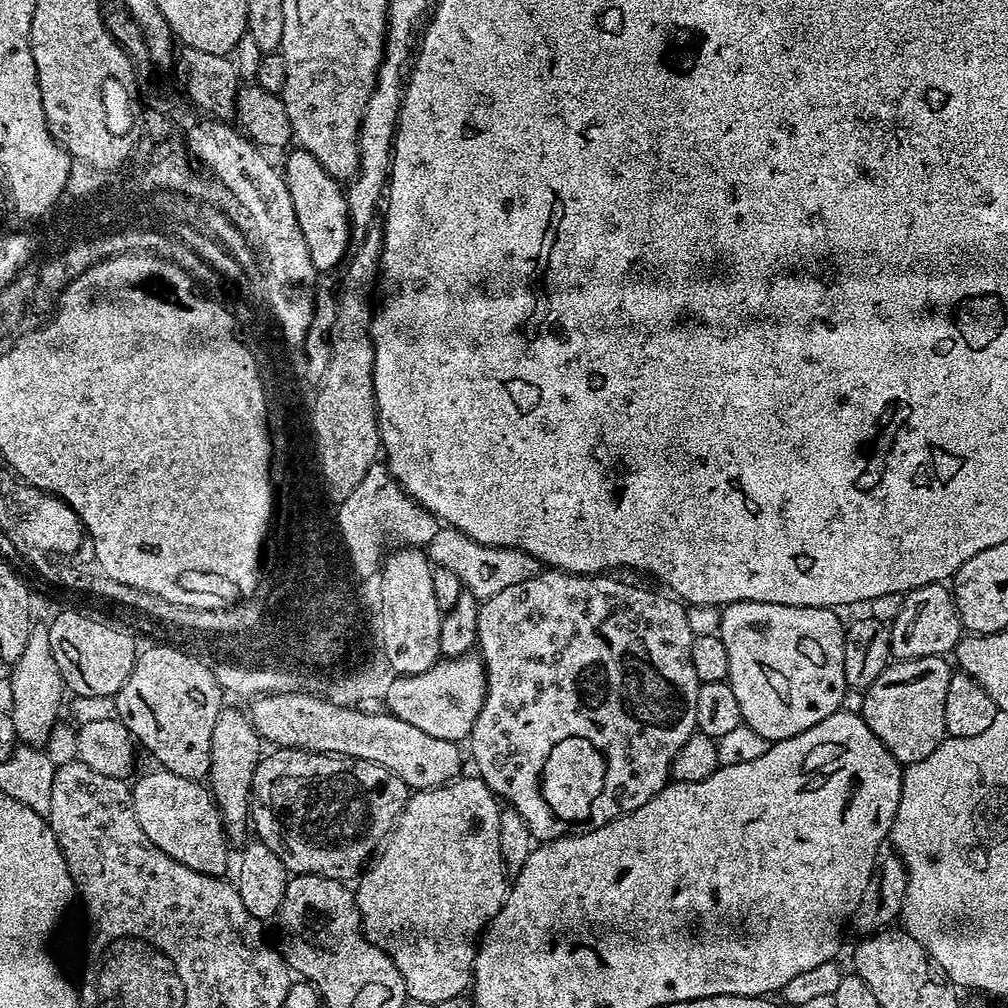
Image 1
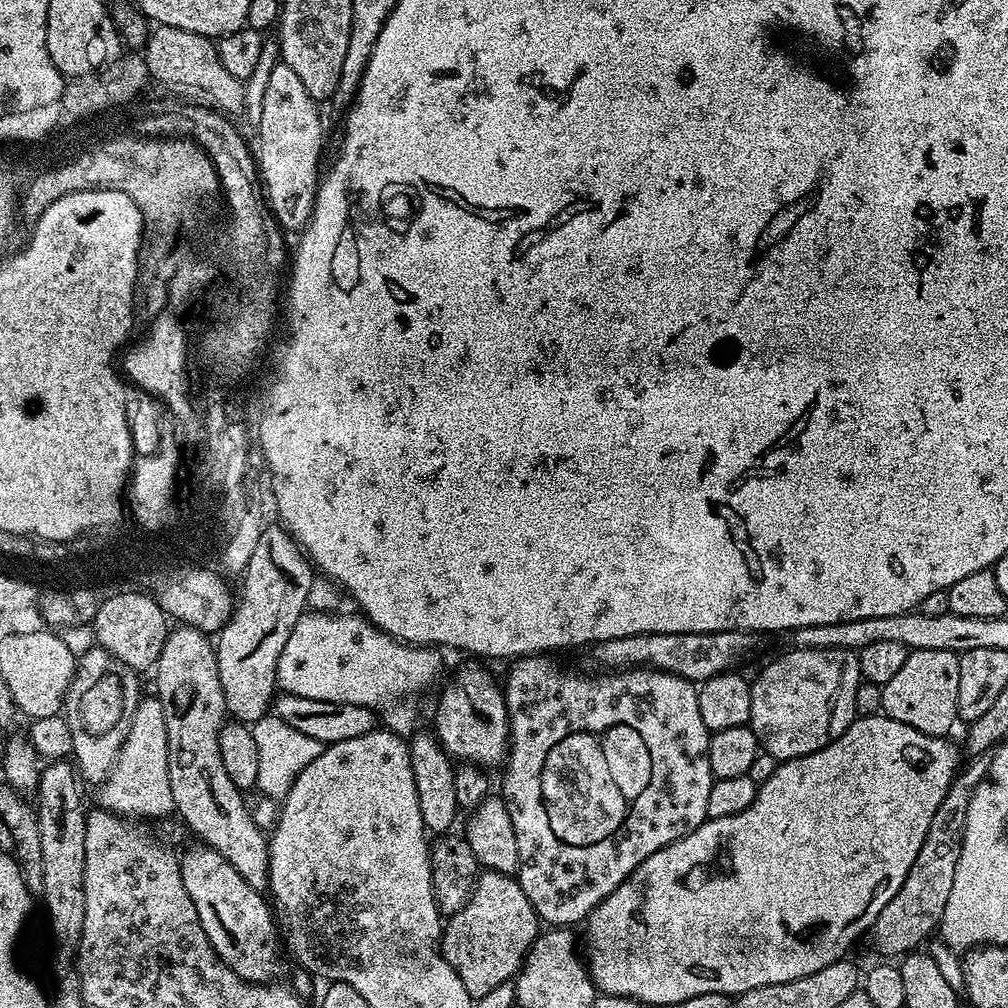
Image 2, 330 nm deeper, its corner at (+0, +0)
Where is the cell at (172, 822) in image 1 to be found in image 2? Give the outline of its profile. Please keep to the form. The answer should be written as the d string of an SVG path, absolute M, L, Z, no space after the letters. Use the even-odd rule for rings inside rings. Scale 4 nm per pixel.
M195 847L179 857L180 873L186 894L190 894L194 910L198 910L198 922L202 930L206 930L206 938L210 938L210 946L223 964L238 974L238 978L251 984L273 983L280 972L280 964L276 961L278 924L272 921L273 909L265 893L249 886L246 878L242 878L242 874L218 854L218 850Z

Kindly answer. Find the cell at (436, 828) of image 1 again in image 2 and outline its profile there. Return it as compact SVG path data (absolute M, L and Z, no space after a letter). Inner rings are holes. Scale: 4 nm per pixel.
M481 871L476 878L476 886L472 889L472 897L462 910L447 917L442 928L442 951L446 962L462 978L462 986L473 998L482 994L490 994L494 986L507 984L520 971L524 963L524 955L535 942L542 924L538 919L530 898L522 890L519 879L515 875L502 872Z

